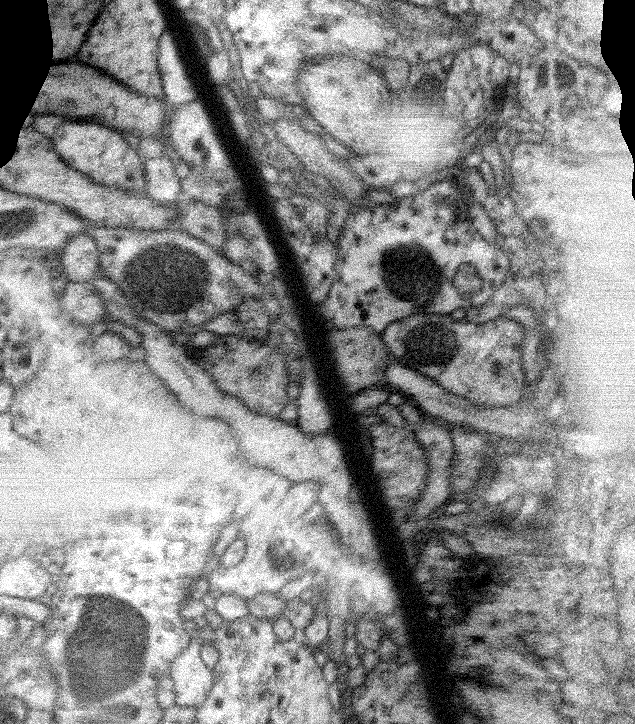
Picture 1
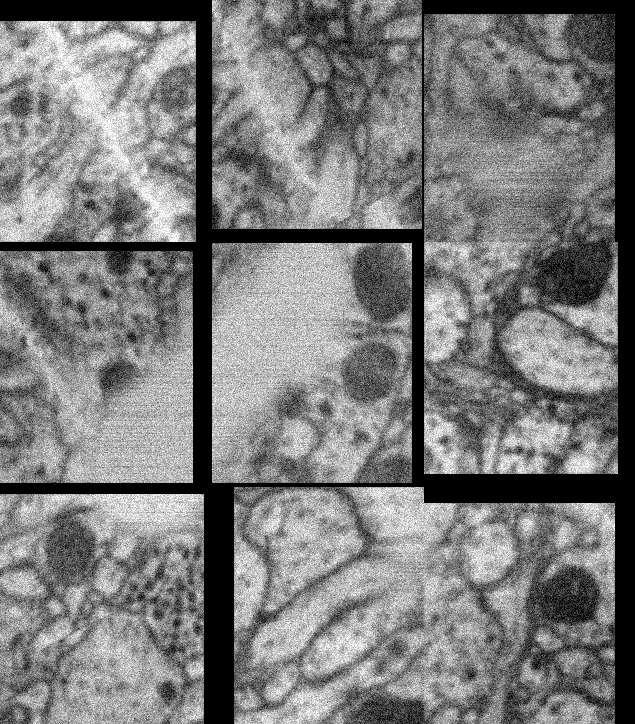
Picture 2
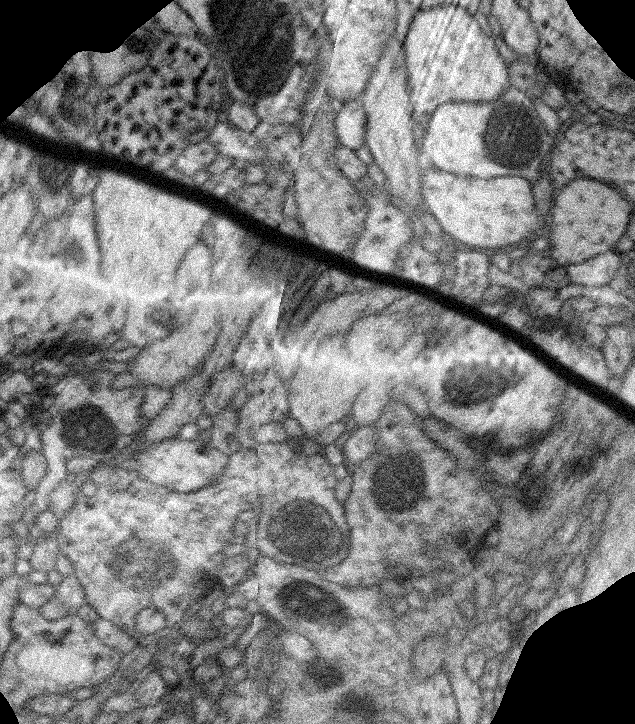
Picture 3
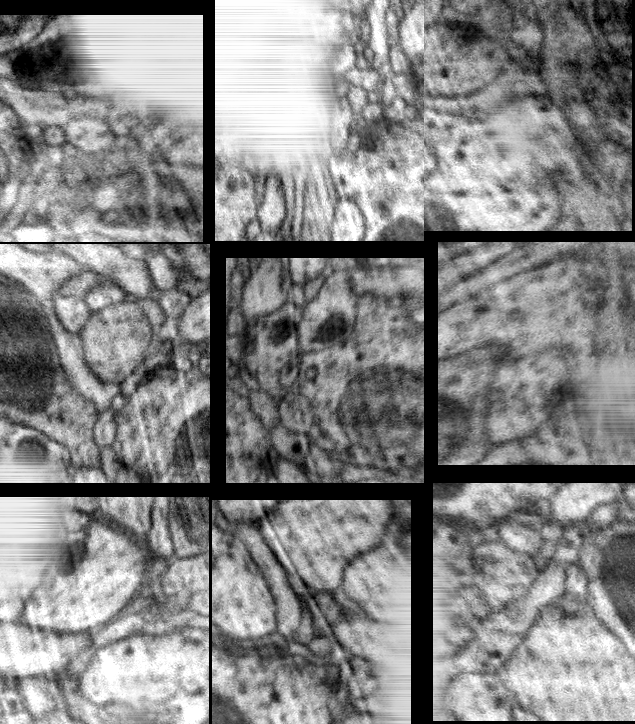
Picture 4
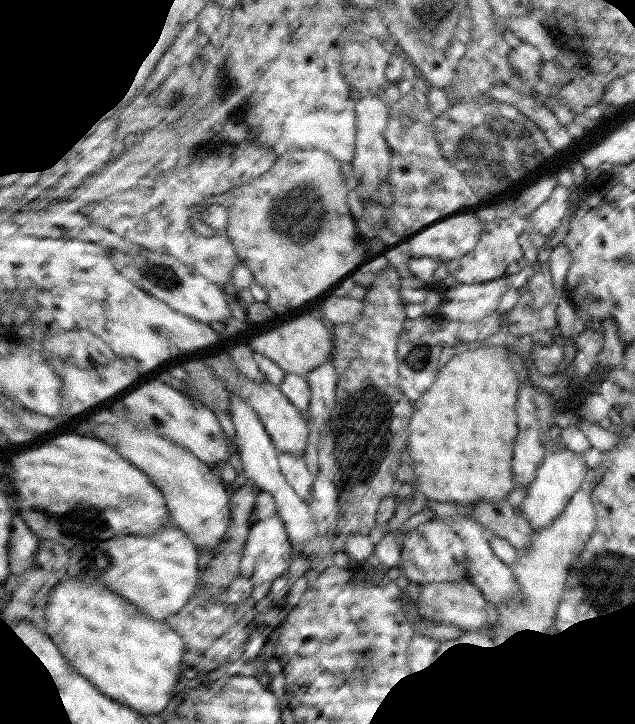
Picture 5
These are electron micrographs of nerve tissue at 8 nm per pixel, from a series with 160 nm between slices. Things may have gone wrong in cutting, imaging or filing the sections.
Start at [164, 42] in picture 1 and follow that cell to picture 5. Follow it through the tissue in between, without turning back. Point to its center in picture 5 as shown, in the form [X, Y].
[158, 574]

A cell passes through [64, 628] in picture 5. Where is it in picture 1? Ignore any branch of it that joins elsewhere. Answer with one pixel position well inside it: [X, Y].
[114, 38]

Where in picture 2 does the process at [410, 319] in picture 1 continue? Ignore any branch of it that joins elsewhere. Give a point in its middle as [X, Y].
[365, 371]

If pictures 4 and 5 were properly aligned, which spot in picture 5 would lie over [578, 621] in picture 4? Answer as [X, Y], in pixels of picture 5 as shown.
[422, 483]

